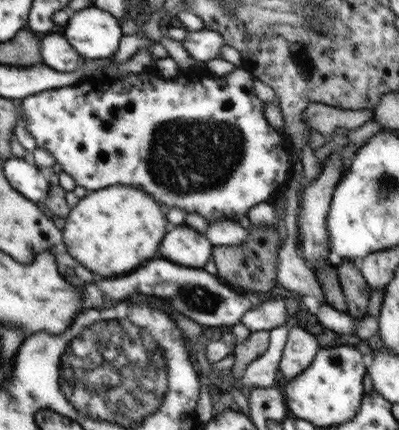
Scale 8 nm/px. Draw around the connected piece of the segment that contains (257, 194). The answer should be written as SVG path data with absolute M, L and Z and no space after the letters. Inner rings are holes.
M245 65L237 67L226 76L214 76L210 78L194 78L186 82L186 76L176 76L171 79L160 78L154 74L136 73L122 78L112 78L110 86L94 88L90 83L81 81L79 84L65 86L59 89L50 89L27 96L23 99L23 120L25 120L26 130L36 141L37 148L43 148L50 154L53 154L55 162L58 162L62 170L69 174L76 185L82 186L88 192L97 191L109 186L130 186L134 189L143 190L155 200L158 200L162 206L166 204L165 209L174 206L184 209L187 213L193 212L203 216L210 223L215 220L226 219L239 222L242 216L256 204L261 202L270 202L278 193L284 192L290 183L288 170L290 170L292 157L292 142L282 130L272 128L264 116L265 103L262 102L253 89L253 74ZM190 86L192 94L186 94L186 88Z

